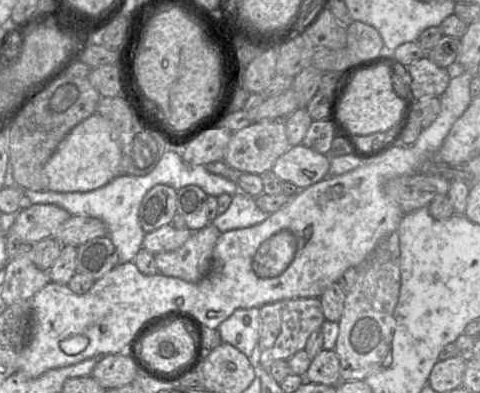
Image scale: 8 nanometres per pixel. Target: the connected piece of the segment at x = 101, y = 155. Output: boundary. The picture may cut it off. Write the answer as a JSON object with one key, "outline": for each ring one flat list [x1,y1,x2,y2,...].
{"outline":[[93,113,83,121,81,121,79,124,77,124,74,128,70,130,70,132,64,137,64,139,61,141,61,143,58,145,55,152,51,155,51,157,48,159,47,163,44,166,44,172,48,176,49,184,48,184,48,190,54,191,54,192,88,192,95,189,98,189,107,183,109,183,112,179,114,179,117,175,124,175,119,174,119,166,121,161,121,150,120,146,118,144,117,139,115,138,115,130,112,125,112,123,101,116,98,113]]}

